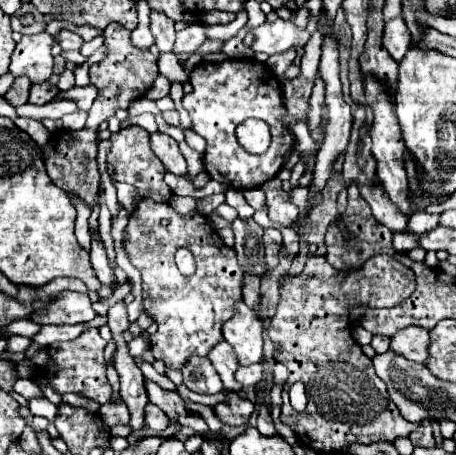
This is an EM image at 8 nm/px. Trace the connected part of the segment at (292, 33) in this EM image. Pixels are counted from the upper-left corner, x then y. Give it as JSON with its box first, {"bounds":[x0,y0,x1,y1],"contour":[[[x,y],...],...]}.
{"bounds":[253,18,309,54],"contour":[[[278,18],[276,22],[265,22],[259,28],[253,30],[255,42],[253,42],[253,52],[265,52],[265,54],[279,54],[289,48],[299,48],[307,44],[309,32],[299,30],[293,20],[283,20]]]}

